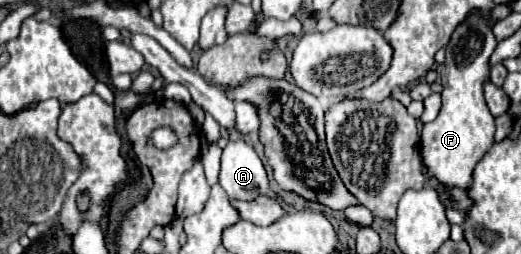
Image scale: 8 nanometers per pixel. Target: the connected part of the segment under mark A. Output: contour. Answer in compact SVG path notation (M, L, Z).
M229 140L225 146L219 184L233 200L253 200L261 194L269 194L265 166L245 140Z

